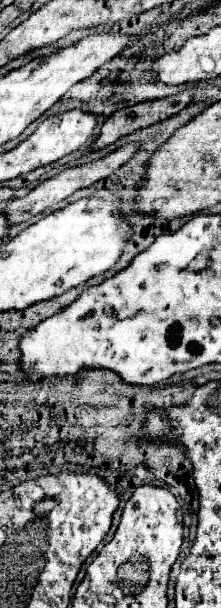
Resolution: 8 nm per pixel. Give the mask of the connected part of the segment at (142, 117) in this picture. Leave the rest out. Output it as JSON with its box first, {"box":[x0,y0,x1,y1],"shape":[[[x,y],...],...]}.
{"box":[90,92,190,150],"shape":[[[180,92],[176,96],[168,96],[162,100],[154,100],[154,102],[142,102],[136,104],[132,108],[122,108],[118,112],[114,112],[100,130],[100,136],[94,140],[94,144],[90,146],[92,150],[100,150],[110,146],[112,142],[120,140],[122,136],[128,136],[136,130],[148,128],[156,122],[162,122],[174,114],[178,114],[182,108],[186,108],[190,104],[190,92]]]}

